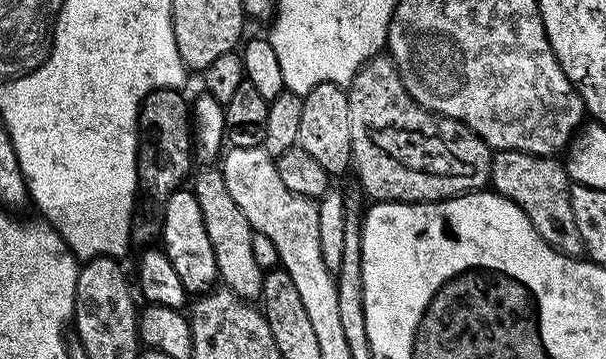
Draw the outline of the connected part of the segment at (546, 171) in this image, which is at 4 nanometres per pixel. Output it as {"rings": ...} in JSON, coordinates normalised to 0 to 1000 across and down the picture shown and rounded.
{"rings":[[[848,415],[818,418],[809,513],[828,549],[858,574],[886,649],[914,691],[924,691],[941,713],[954,713],[964,696],[941,565],[942,507],[931,457],[921,440],[880,435]]]}

